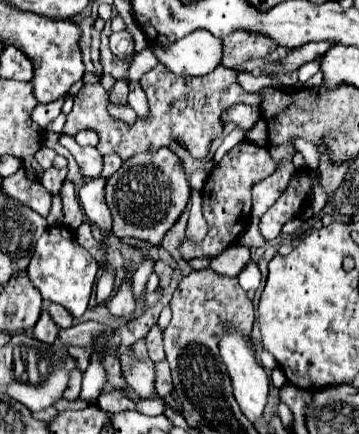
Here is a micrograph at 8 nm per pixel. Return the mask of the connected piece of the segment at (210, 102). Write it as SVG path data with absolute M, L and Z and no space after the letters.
M153 67L147 75L141 77L139 85L143 87L145 95L147 95L147 103L149 103L149 115L147 119L139 119L129 125L125 121L115 121L109 113L107 113L108 97L105 89L101 85L85 85L77 95L75 95L75 105L73 111L67 115L67 123L65 123L65 135L75 135L81 129L95 129L99 133L99 151L107 153L107 155L119 155L123 161L127 161L127 157L143 153L143 151L157 151L165 145L169 145L171 141L177 143L179 139L185 143L187 151L197 157L203 159L209 153L209 145L213 139L221 137L223 133L223 121L221 115L225 109L239 105L243 101L239 101L245 91L237 81L239 71L237 69L229 69L229 67L215 67L215 71L201 75L201 77L181 77L175 75L171 71L167 71L167 67Z

